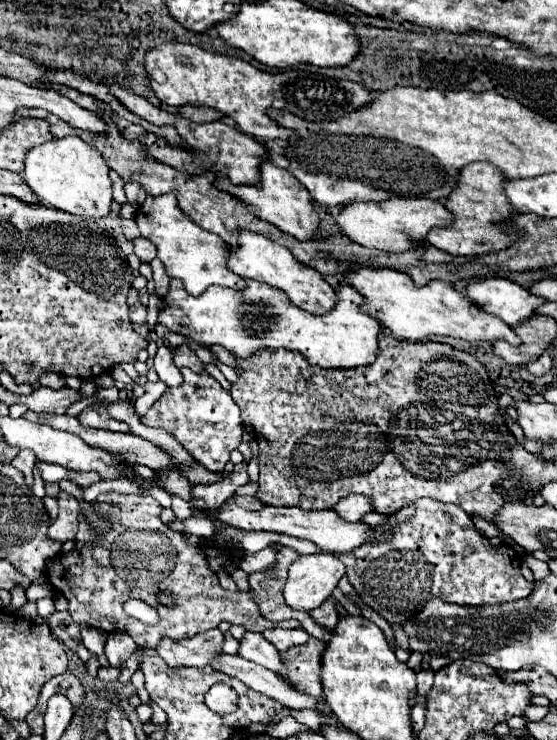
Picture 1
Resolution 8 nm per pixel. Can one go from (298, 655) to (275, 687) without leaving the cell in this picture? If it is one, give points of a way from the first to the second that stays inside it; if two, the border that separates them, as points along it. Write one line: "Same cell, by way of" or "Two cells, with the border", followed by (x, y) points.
Two cells, with the border (277, 673), (285, 682), (288, 682), (300, 693), (308, 694), (308, 697), (313, 698), (324, 697)

